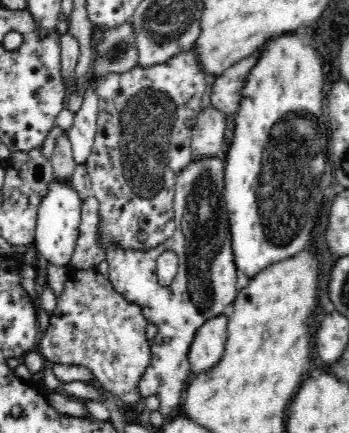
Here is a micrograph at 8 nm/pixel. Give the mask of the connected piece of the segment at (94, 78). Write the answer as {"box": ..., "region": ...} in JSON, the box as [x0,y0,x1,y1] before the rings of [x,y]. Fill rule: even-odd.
{"box":[88,18,138,89],"region":[[[128,18],[123,22],[117,23],[111,28],[104,28],[100,31],[94,30],[94,35],[92,35],[92,45],[93,58],[91,61],[90,78],[88,85],[91,84],[94,89],[95,85],[100,79],[104,79],[106,75],[110,73],[115,73],[120,75],[120,73],[126,73],[130,71],[134,66],[138,65],[138,32],[132,24],[132,19]]]}

